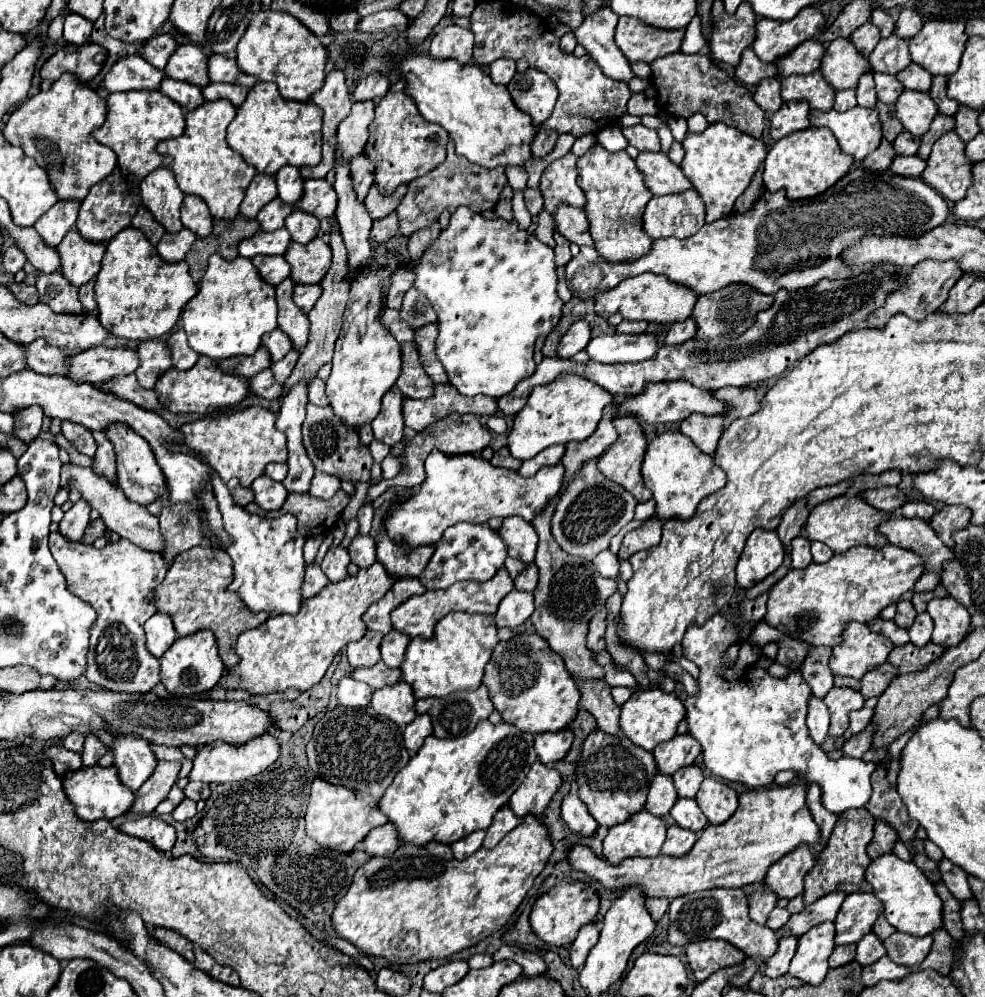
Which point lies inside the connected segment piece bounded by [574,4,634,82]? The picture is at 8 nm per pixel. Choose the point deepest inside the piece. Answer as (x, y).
(596, 34)

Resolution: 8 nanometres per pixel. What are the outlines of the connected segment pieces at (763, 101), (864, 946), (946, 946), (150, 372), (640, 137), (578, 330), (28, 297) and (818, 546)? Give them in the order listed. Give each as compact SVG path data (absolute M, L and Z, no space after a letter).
M766 78L758 84L754 92L754 102L764 110L764 112L776 112L782 106L780 98L780 80L778 78Z
M874 932L866 934L856 944L856 962L860 962L862 966L870 966L872 962L880 960L882 956L886 956L886 948L884 948L884 944L878 940L878 936Z
M938 928L936 932L932 932L932 936L934 936L934 944L918 968L920 970L932 968L932 970L940 972L942 976L948 976L950 966L952 966L952 958L954 958L954 948L952 948L954 940L950 938L950 934L944 928Z
M146 340L138 346L136 352L140 358L140 366L134 372L138 378L138 384L146 390L152 390L158 376L164 374L172 366L168 348L162 340Z
M642 124L630 126L630 128L622 128L624 138L628 140L630 146L634 146L636 150L652 150L652 152L660 152L660 140L656 130L650 130Z
M576 320L570 330L562 336L558 344L558 356L560 358L572 358L576 352L584 350L590 342L590 324L586 320Z
M12 284L10 292L26 304L36 304L38 302L38 290L34 286L26 286L26 284Z
M812 542L812 556L814 556L814 562L828 562L832 558L832 550L822 544L822 542Z

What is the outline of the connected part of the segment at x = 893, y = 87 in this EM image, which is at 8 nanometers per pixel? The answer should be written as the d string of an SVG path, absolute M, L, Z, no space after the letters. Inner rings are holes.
M874 72L874 82L876 82L876 94L878 100L884 104L894 104L896 98L902 94L902 84L896 80L896 76L890 74L880 74Z

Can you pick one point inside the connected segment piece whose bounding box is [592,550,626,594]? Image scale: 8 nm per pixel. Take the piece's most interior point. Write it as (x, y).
(606, 563)

